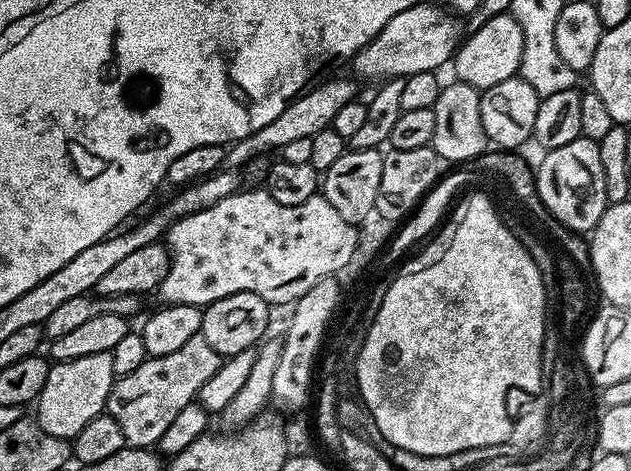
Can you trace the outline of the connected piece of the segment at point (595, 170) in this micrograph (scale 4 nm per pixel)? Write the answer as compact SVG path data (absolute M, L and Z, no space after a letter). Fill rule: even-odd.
M581 135L568 142L568 146L551 148L543 156L546 157L543 158L542 165L537 165L536 177L544 206L565 228L579 234L593 233L608 207L598 141Z

